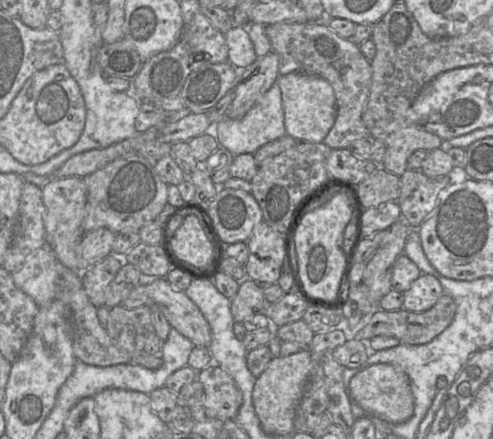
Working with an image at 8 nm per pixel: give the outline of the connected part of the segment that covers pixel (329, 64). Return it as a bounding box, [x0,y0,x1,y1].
[266,21,372,149]

